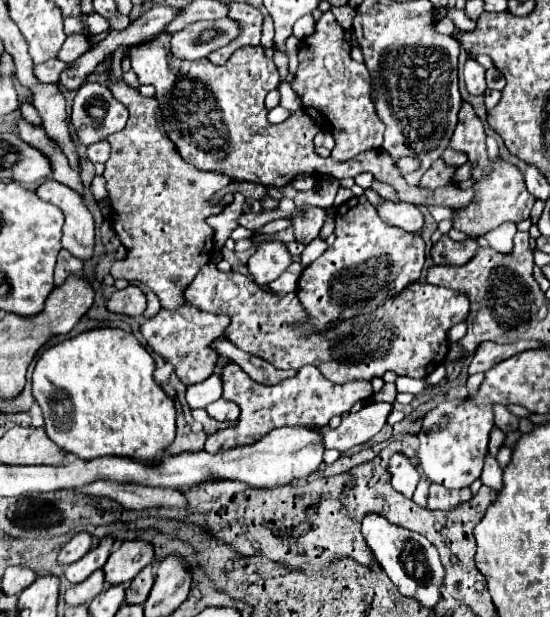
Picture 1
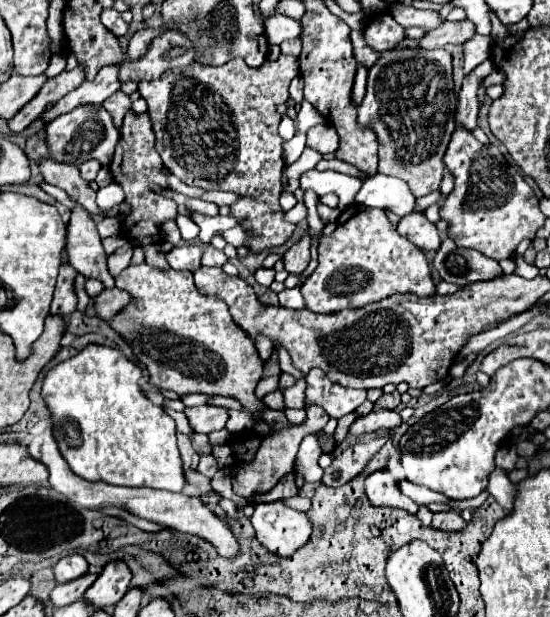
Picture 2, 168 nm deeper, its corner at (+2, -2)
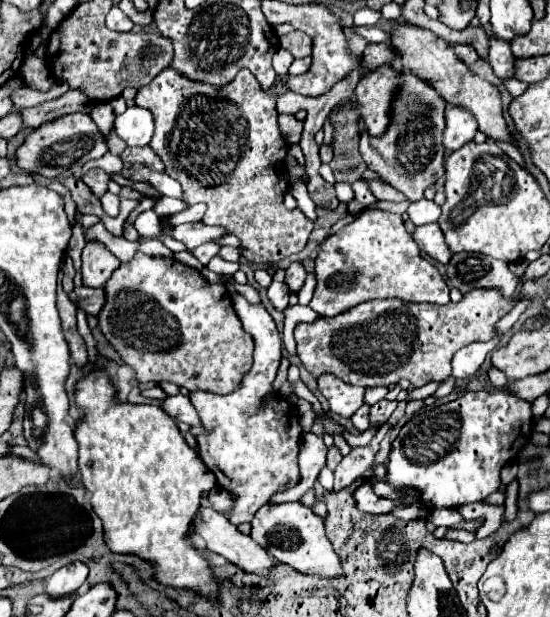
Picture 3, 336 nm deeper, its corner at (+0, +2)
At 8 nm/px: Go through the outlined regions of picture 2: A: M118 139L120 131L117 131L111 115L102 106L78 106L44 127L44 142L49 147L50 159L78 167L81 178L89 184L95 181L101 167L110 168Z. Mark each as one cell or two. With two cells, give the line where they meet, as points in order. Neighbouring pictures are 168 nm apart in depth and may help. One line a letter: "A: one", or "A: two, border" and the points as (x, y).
A: two, border (102, 166), (95, 159), (89, 159), (78, 168)

